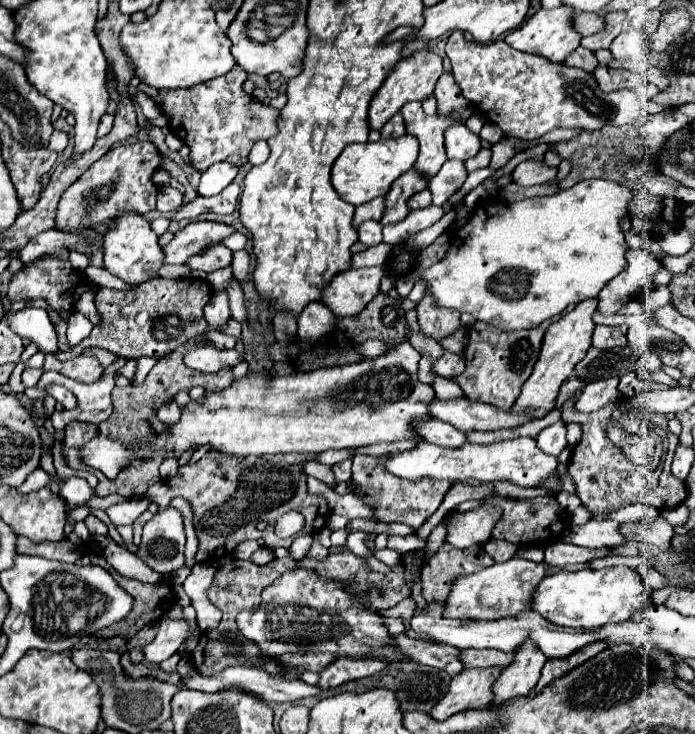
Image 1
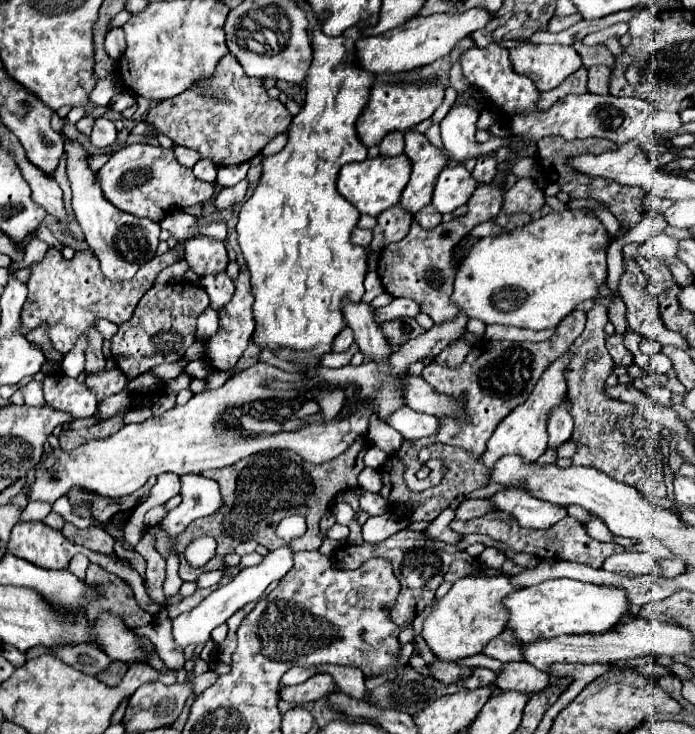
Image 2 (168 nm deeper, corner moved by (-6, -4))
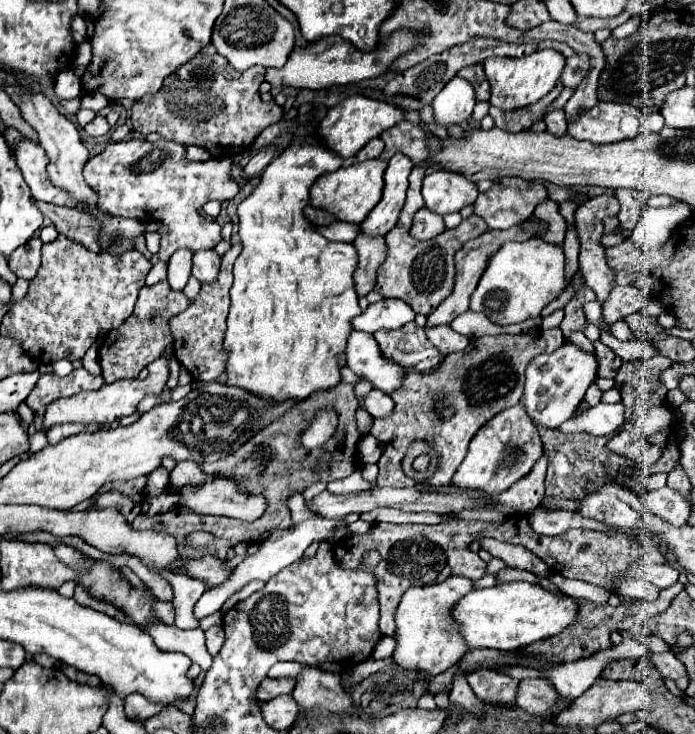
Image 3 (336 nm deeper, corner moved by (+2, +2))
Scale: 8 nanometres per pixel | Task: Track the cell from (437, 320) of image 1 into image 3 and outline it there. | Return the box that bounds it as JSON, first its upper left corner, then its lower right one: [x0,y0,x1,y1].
[375,166,487,314]

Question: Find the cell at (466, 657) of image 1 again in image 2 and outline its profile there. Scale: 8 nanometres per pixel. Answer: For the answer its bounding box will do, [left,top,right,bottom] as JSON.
[497,662,549,692]

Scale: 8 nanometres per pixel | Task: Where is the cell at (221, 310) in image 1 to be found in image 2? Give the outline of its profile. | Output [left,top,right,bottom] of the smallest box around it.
[201,272,235,312]

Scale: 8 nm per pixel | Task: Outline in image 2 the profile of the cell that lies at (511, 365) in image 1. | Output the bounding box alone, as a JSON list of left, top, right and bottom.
[395,310,585,492]

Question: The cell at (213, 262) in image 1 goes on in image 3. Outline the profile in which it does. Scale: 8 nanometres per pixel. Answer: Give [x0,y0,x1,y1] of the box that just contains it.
[83,138,239,262]

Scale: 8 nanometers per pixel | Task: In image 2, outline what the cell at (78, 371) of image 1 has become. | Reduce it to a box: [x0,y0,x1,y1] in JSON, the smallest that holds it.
[21,242,185,376]

